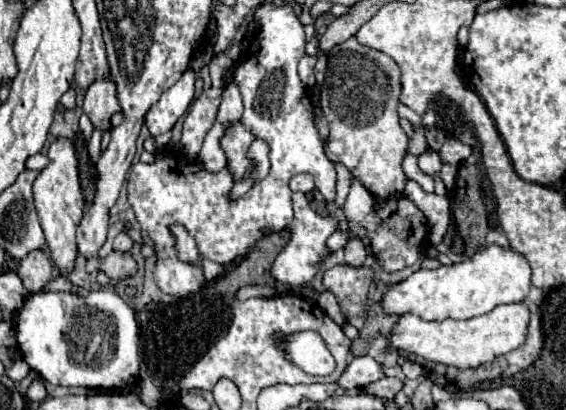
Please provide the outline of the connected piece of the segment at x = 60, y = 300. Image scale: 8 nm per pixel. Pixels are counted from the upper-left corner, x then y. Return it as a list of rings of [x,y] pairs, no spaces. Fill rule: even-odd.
[[[110,287],[96,289],[88,295],[78,293],[46,293],[30,295],[16,319],[16,339],[24,361],[52,385],[118,389],[132,385],[138,377],[142,357],[139,351],[139,326],[136,311]]]

